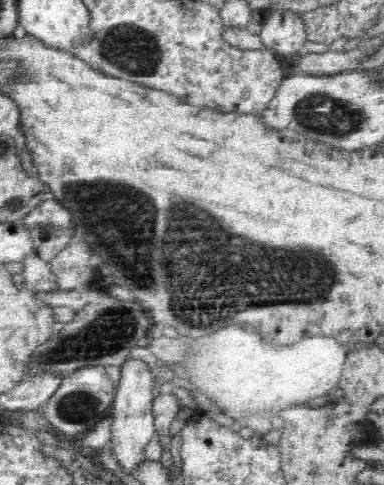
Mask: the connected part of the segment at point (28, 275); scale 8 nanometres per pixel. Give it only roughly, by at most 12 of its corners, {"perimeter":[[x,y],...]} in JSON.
{"perimeter":[[36,254],[22,263],[19,281],[36,293],[62,290],[49,262]]}

